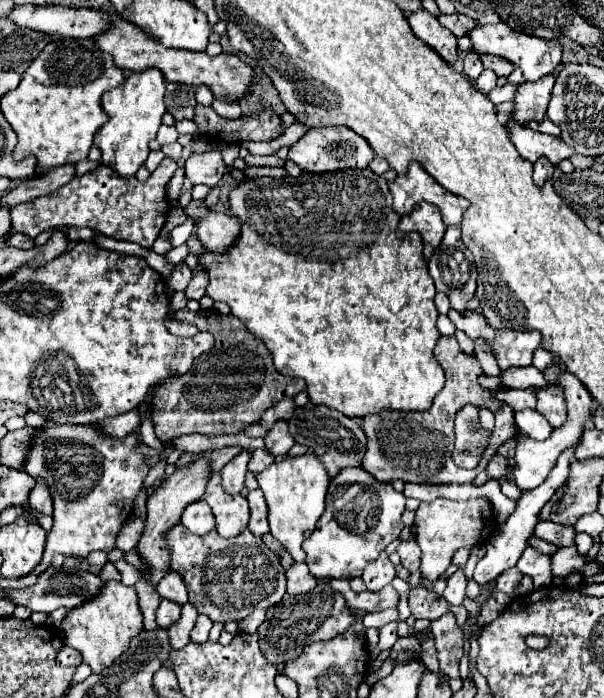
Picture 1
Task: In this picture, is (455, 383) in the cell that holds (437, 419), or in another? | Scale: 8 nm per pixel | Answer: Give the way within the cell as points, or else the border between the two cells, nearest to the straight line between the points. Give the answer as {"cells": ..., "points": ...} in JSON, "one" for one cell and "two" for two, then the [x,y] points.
{"cells":"one","points":[[440,401]]}

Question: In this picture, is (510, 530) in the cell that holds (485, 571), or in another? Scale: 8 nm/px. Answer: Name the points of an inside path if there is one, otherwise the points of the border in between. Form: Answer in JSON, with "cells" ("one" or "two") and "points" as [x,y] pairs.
{"cells":"one","points":[[502,548]]}

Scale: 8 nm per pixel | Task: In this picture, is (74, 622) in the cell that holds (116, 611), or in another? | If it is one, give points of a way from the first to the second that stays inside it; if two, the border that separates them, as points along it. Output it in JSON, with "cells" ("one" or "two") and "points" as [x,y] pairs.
{"cells":"one","points":[[114,605],[103,601],[79,614]]}

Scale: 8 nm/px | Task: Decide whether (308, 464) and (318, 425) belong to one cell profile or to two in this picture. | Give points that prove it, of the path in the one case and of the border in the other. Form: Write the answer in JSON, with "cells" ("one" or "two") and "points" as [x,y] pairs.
{"cells":"two","points":[[311,453],[314,453],[322,461],[322,464],[324,464],[326,472],[329,474],[330,477]]}

